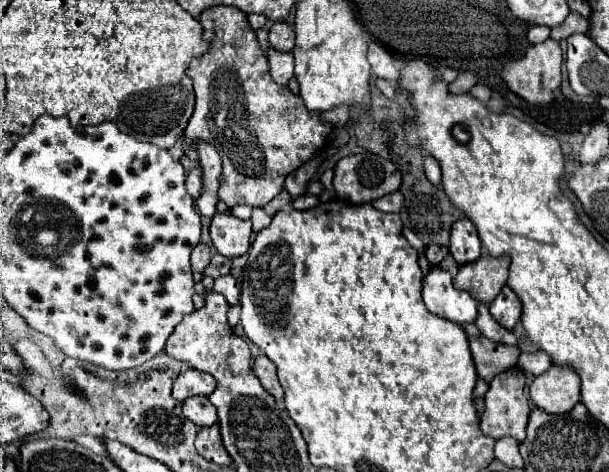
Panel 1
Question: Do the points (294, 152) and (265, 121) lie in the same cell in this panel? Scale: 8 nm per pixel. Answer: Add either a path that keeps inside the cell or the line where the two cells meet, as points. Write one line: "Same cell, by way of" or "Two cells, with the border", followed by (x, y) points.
Same cell, by way of (275, 130)

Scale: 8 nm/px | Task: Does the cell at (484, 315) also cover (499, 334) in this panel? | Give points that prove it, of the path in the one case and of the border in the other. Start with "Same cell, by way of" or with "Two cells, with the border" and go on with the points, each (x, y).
Same cell, by way of (487, 328)

